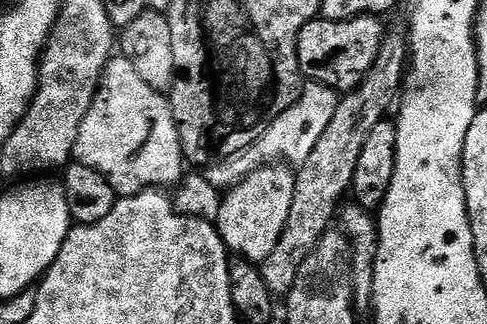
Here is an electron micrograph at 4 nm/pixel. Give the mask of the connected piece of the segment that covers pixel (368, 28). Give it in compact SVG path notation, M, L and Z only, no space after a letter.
M320 16L314 18L301 29L297 37L297 55L302 75L310 83L326 86L338 92L354 90L367 76L367 72L371 72L371 68L379 56L379 50L387 33L386 27L381 27L381 24L383 24L381 18L356 18L338 22L332 22Z

